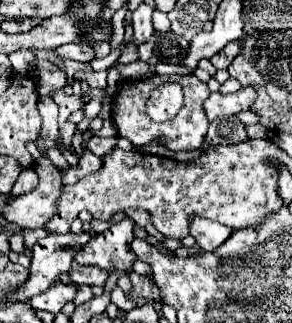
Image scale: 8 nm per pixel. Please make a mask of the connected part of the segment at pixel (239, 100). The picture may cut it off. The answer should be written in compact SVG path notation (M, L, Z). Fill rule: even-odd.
M241 88L227 96L213 92L203 102L203 110L205 110L209 122L213 122L219 116L235 116L243 110L249 110L251 102L255 102L255 90L251 90L251 88Z

